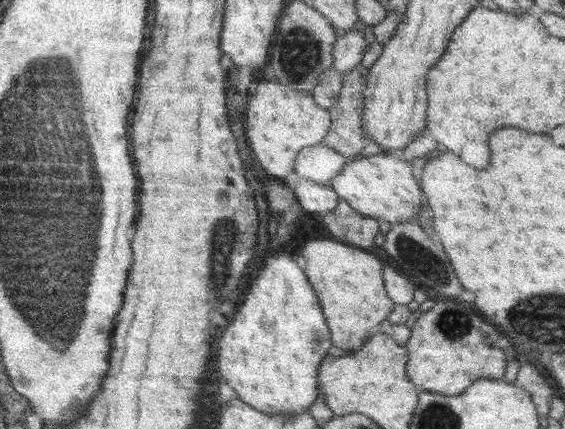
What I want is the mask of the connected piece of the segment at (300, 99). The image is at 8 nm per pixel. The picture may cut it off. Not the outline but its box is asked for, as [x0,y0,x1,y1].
[247,79,334,179]

